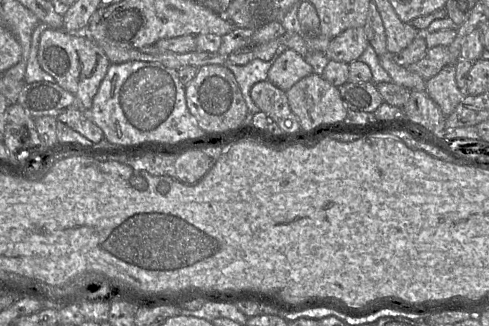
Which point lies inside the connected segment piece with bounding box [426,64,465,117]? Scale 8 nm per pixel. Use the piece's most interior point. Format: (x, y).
(442, 88)

